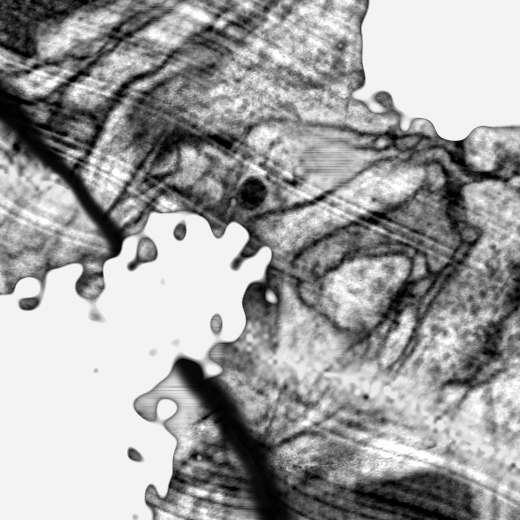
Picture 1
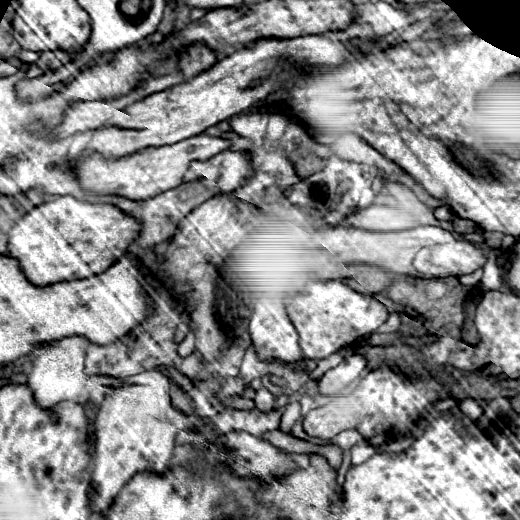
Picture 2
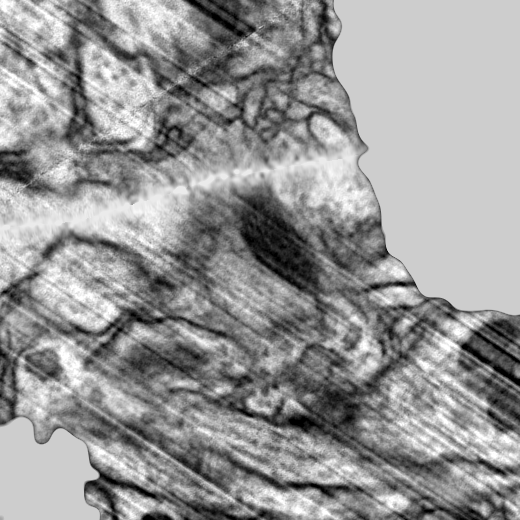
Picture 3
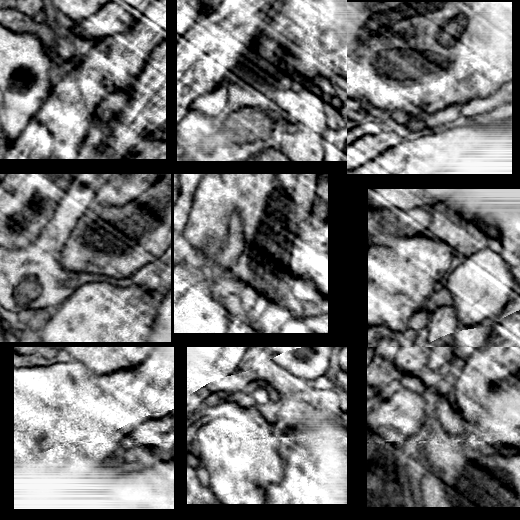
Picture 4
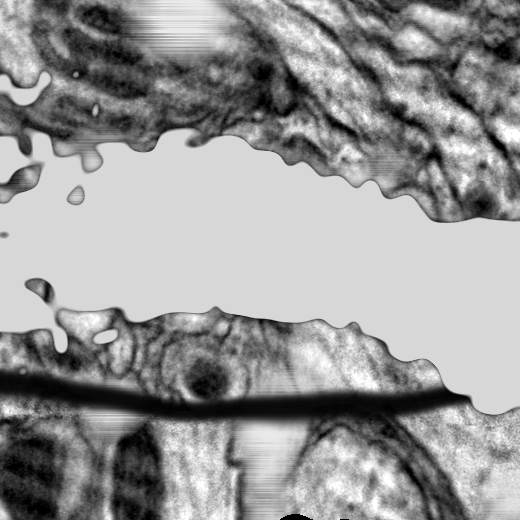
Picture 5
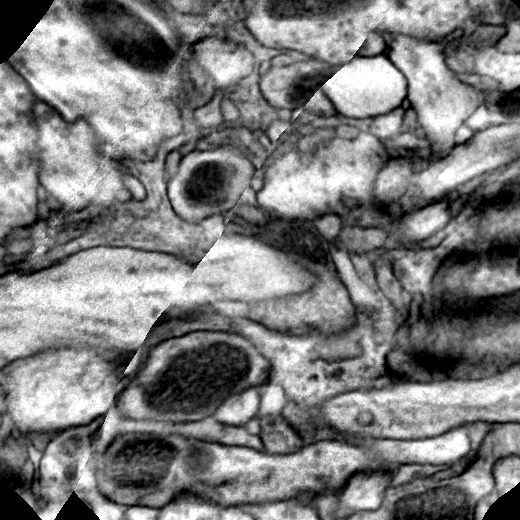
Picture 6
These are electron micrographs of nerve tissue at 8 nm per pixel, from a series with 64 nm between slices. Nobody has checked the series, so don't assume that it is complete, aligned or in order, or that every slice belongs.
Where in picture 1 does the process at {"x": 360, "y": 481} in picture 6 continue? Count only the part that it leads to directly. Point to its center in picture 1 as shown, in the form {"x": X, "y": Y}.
{"x": 34, "y": 86}

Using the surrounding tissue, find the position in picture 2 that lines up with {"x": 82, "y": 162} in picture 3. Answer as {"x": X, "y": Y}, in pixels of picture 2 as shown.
{"x": 90, "y": 367}

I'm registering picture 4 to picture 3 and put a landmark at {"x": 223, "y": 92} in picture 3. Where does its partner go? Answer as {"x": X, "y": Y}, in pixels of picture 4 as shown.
{"x": 327, "y": 405}

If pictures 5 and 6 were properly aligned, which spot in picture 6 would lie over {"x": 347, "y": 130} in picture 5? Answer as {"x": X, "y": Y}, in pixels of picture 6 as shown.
{"x": 335, "y": 395}

